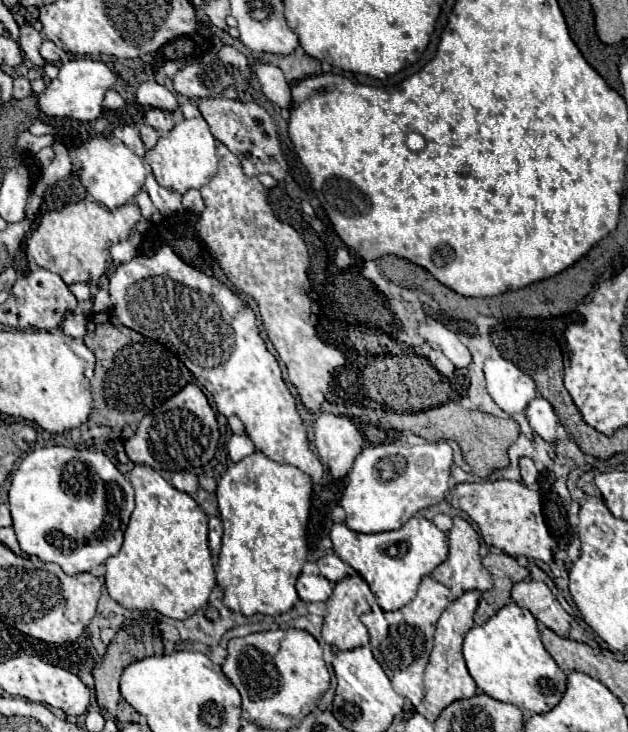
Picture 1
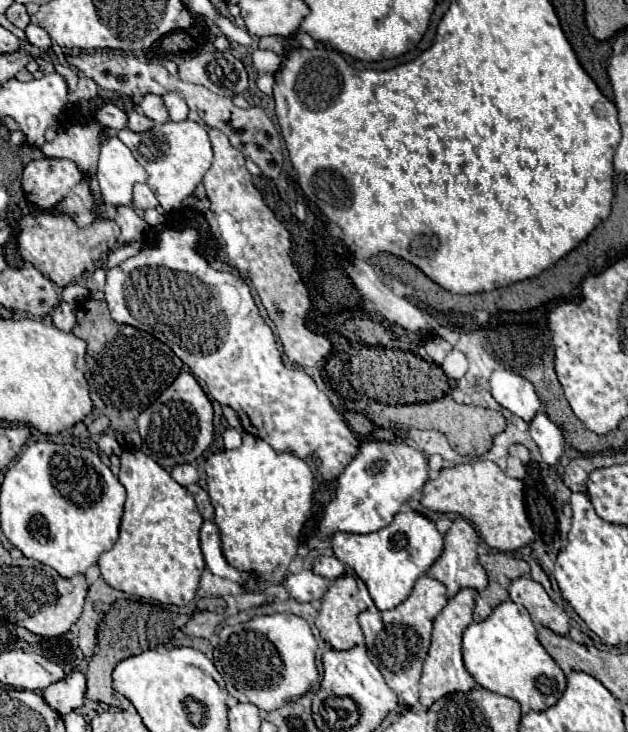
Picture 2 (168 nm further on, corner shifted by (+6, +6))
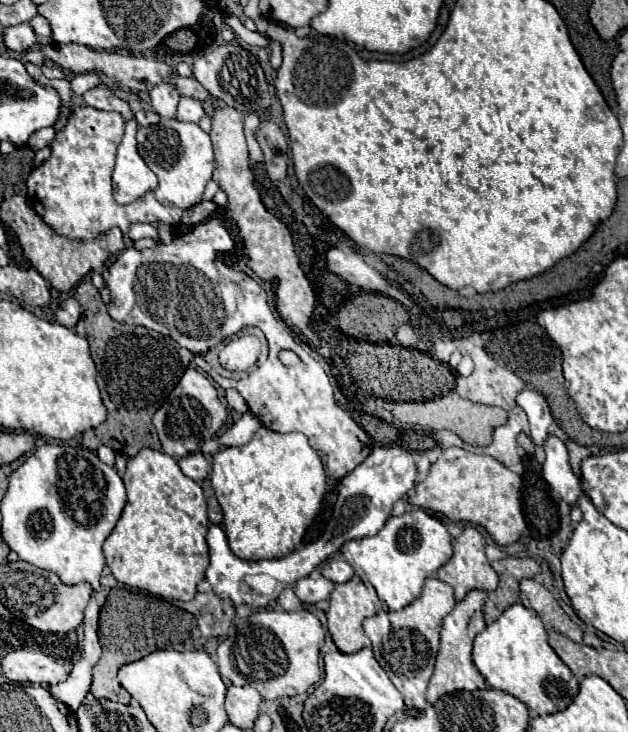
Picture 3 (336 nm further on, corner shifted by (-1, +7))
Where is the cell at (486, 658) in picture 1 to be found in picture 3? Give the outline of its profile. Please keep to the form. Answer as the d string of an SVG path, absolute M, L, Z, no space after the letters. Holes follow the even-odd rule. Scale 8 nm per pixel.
M521 603L505 609L497 621L487 625L475 637L473 663L493 689L521 699L539 715L563 711L579 691L579 683L573 677L571 669L547 643L547 631L539 615Z

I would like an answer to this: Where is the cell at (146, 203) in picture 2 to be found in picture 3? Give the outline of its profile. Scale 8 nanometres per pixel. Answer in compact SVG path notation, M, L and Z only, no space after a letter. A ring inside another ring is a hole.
M87 105L75 107L65 129L61 129L51 143L51 157L31 171L27 179L27 201L59 235L63 233L69 239L95 239L111 227L127 233L135 221L163 221L169 225L181 221L186 210L161 205L153 191L129 205L113 201L111 176L123 129L125 121L119 113L107 113Z

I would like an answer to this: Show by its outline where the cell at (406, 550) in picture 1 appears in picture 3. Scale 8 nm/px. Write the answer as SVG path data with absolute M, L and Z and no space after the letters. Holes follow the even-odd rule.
M415 509L391 517L385 527L371 537L347 541L341 547L341 553L355 573L375 587L383 607L387 611L399 611L421 593L425 579L451 559L453 545L447 527L439 519L423 509Z

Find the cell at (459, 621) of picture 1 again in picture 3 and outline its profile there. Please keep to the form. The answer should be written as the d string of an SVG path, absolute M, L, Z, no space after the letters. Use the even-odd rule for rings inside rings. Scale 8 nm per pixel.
M469 591L465 595L463 601L459 601L453 611L443 619L443 627L441 627L441 647L437 653L437 661L435 661L435 669L427 687L427 701L431 705L437 703L437 699L445 693L451 691L475 691L475 689L485 689L487 683L483 679L483 675L477 671L477 667L473 665L471 659L471 645L473 639L479 631L485 629L485 621L483 621L483 603L487 599L485 591Z

